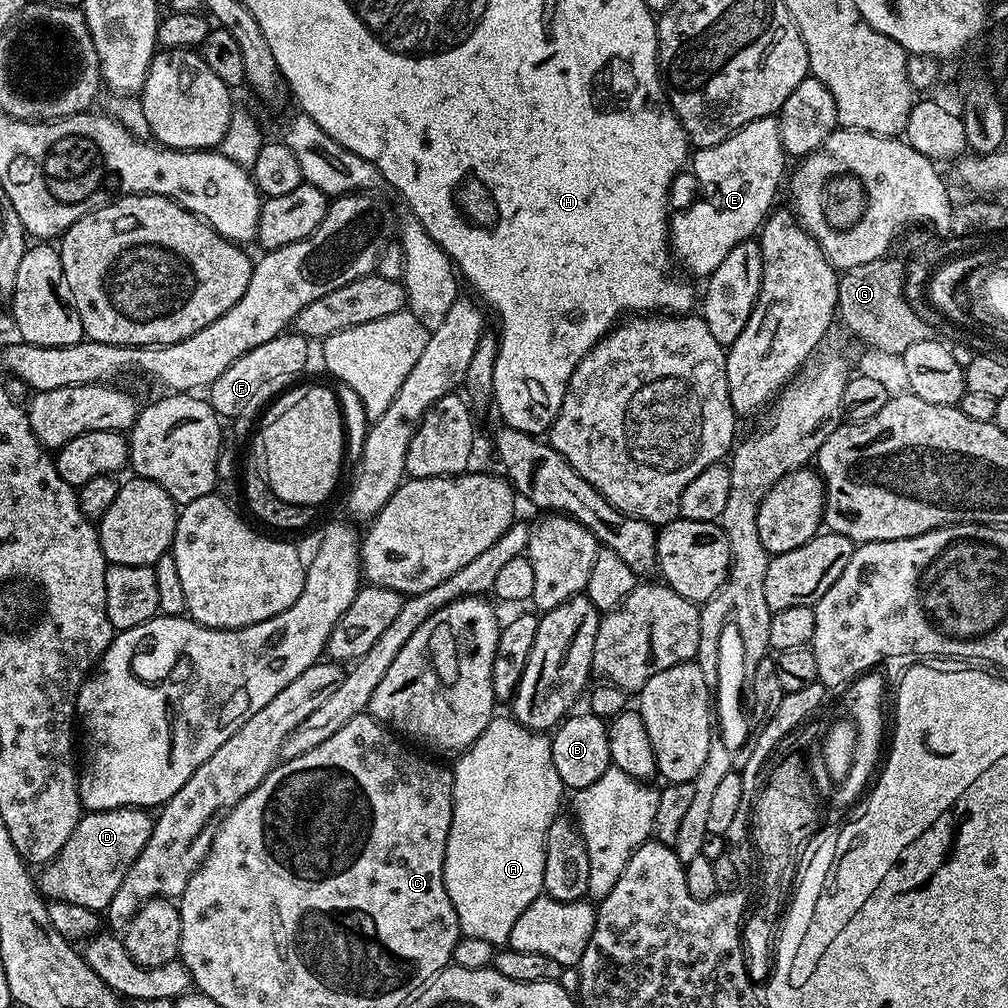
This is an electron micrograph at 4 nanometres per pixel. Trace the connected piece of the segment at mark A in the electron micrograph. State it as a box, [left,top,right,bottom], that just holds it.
[444,715,566,946]

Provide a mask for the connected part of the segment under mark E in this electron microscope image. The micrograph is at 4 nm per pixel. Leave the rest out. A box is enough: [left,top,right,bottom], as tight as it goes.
[670,115,786,278]

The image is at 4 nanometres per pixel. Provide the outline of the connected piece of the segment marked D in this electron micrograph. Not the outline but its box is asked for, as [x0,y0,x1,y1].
[39,808,153,913]

